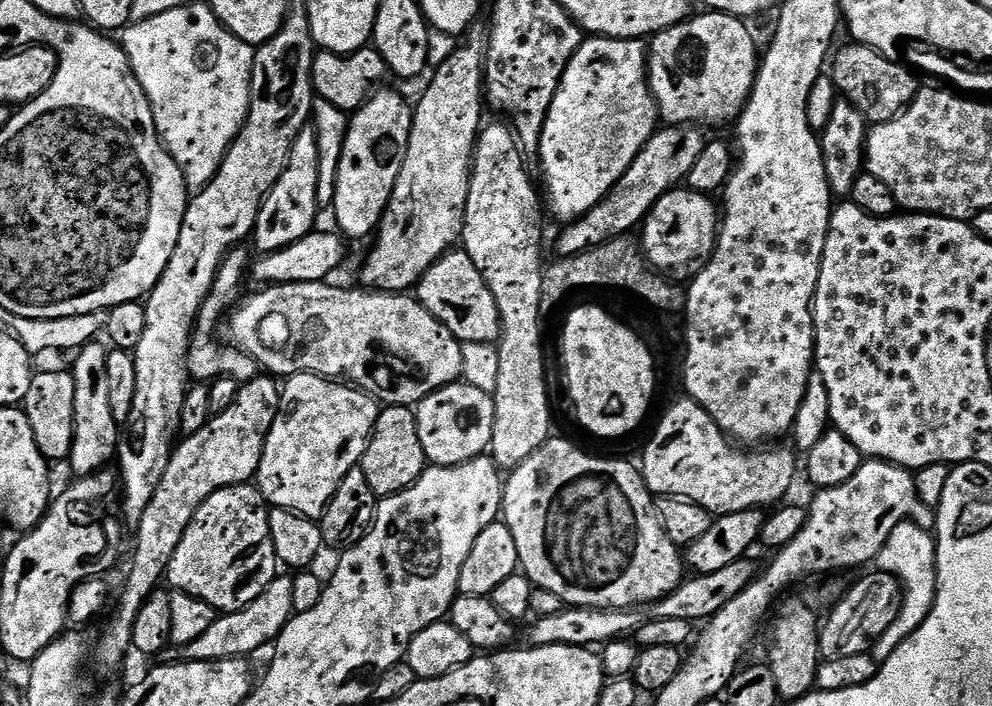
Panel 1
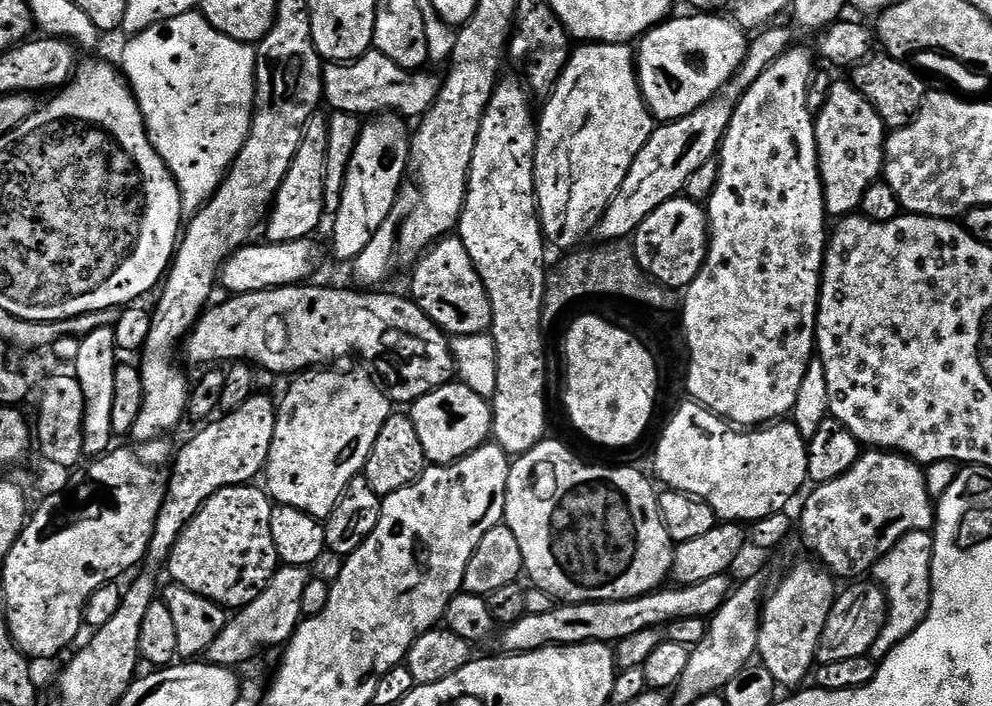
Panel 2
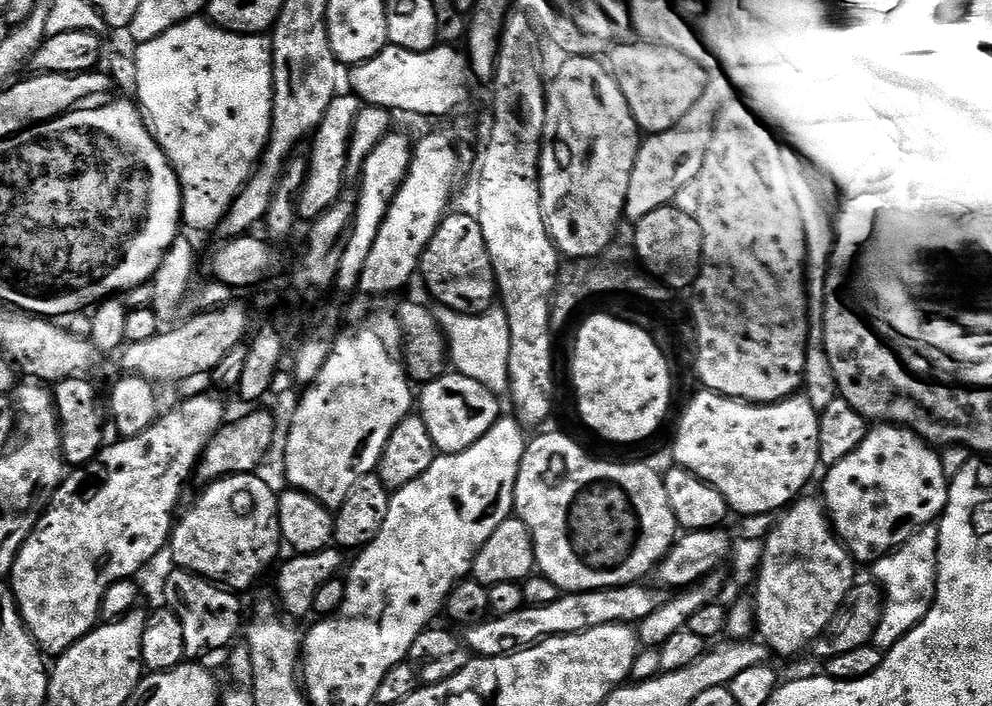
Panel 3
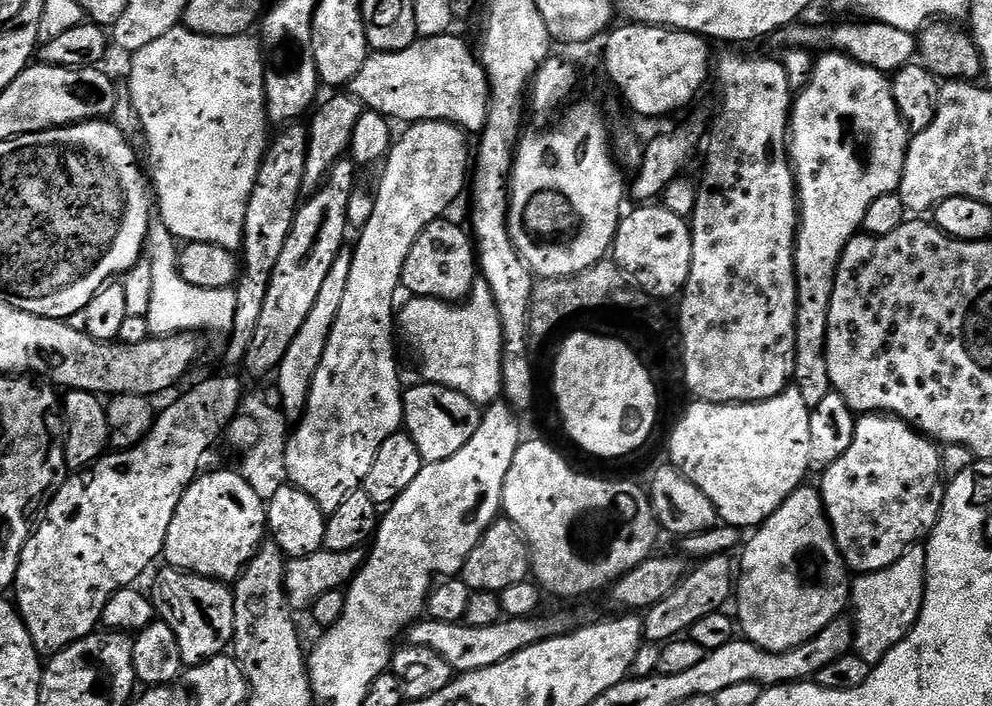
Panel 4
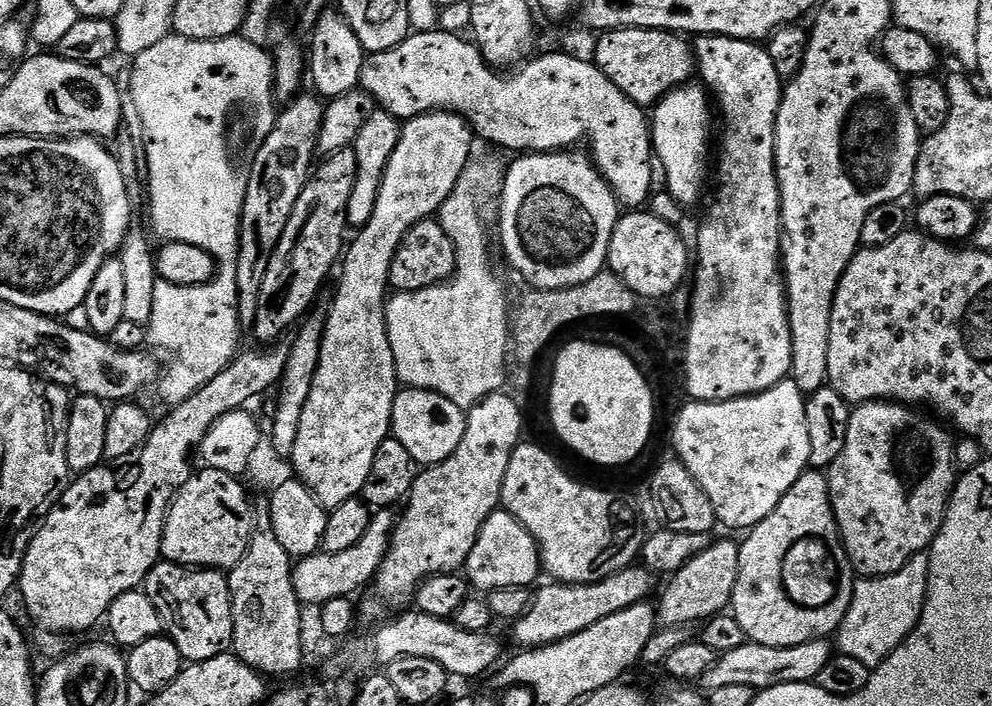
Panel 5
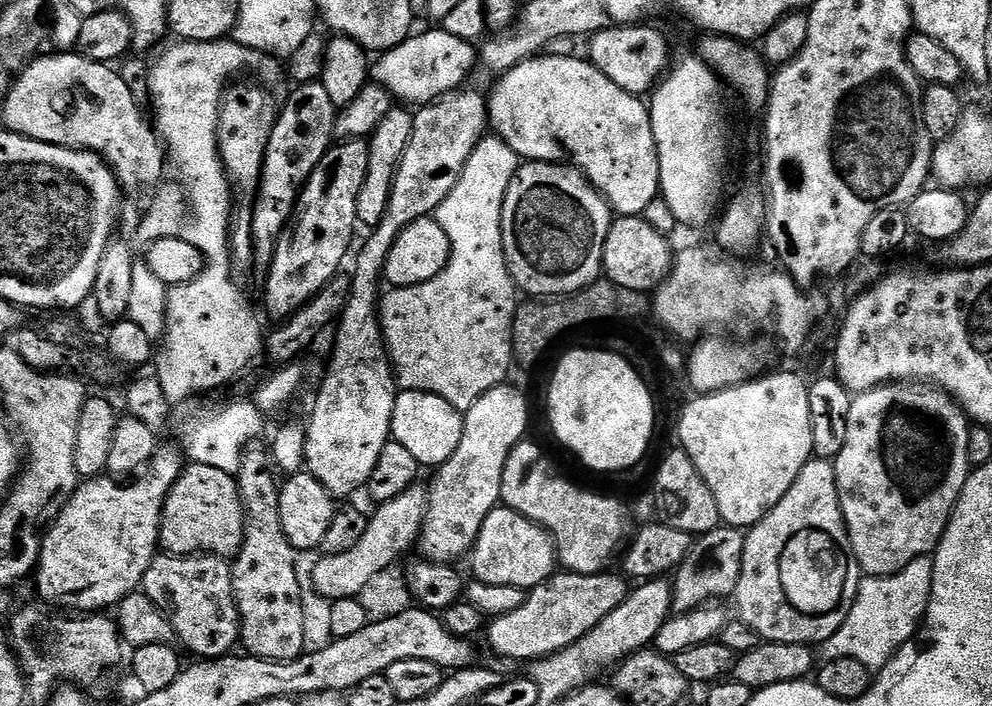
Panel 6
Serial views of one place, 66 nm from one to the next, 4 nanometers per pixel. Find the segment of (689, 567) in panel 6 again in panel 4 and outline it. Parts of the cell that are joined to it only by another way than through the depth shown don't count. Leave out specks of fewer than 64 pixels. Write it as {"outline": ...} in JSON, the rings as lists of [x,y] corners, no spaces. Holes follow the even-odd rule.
{"outline":[[[727,555],[710,556],[699,561],[700,564],[696,569],[689,571],[685,575],[684,580],[670,594],[666,594],[666,598],[662,598],[662,602],[658,602],[655,606],[647,609],[643,613],[642,623],[644,625],[644,640],[650,644],[665,645],[669,640],[683,637],[685,633],[692,629],[694,622],[706,618],[706,614],[714,614],[721,611],[725,607],[724,603],[729,603],[730,597],[734,592],[734,564],[728,561]]]}

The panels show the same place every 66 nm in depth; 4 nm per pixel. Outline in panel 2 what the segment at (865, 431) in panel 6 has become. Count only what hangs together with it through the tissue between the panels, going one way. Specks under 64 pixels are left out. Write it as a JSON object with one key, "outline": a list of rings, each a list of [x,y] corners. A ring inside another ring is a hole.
{"outline":[[[868,450],[834,482],[817,484],[811,489],[804,513],[798,518],[798,532],[804,535],[804,544],[813,552],[815,559],[833,577],[860,578],[863,572],[871,573],[876,564],[899,540],[911,532],[927,532],[934,524],[934,501],[926,490],[924,468],[916,461],[887,450]]]}

